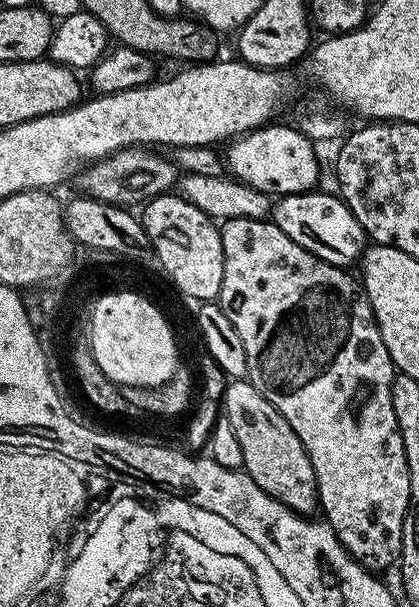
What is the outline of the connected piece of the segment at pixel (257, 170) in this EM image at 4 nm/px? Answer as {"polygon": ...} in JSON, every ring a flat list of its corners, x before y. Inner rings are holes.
{"polygon":[[267,124,233,139,228,146,230,151,224,154,229,173,237,181,271,196,303,194,305,190,315,189,319,185,315,143,301,129,278,125]]}

